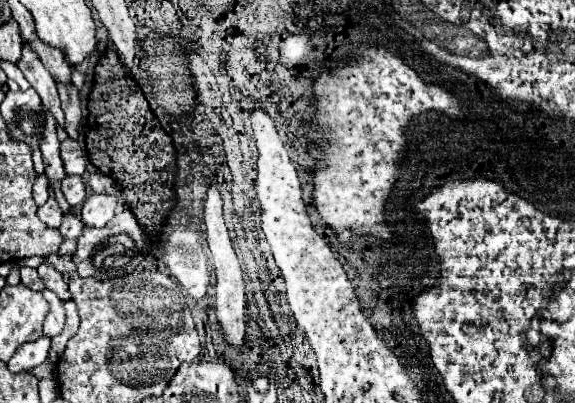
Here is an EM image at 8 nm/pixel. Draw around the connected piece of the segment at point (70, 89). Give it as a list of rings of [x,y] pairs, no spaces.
[[[57,82],[57,92],[61,98],[61,108],[65,112],[65,132],[71,138],[77,138],[77,126],[81,120],[81,104],[79,104],[79,94],[73,84]]]

